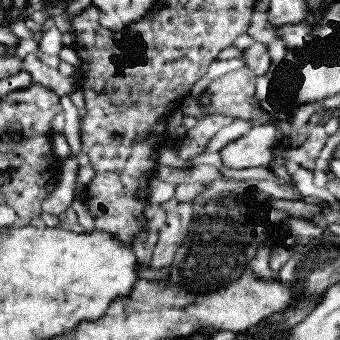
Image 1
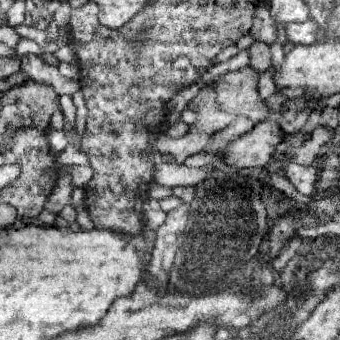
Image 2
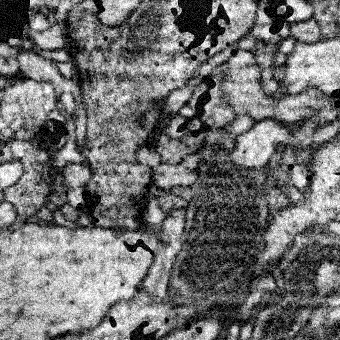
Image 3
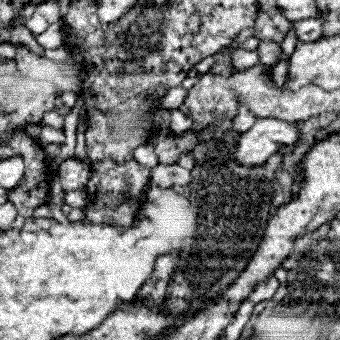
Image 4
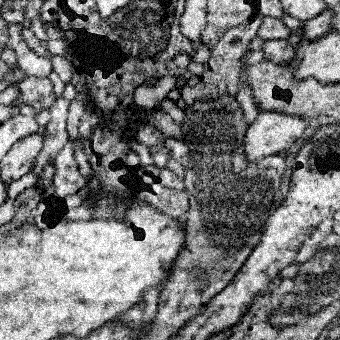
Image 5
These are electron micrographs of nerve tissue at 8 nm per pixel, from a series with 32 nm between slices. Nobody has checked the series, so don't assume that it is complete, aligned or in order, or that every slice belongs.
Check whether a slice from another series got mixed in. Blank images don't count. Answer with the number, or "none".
none

